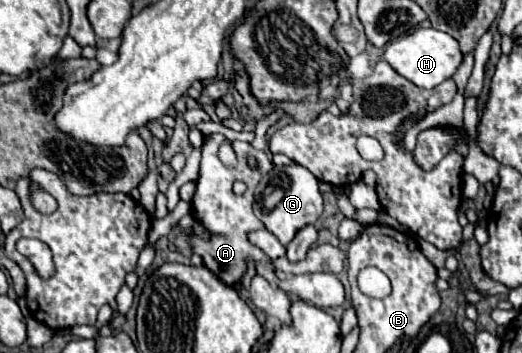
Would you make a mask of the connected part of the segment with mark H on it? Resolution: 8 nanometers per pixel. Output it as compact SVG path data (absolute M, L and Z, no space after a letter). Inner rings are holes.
M429 27L429 29L417 29L411 35L391 41L383 53L383 61L387 61L399 75L409 79L417 87L433 89L439 83L443 83L445 79L453 77L453 73L457 71L457 67L463 61L463 55L461 55L459 43L451 35Z

